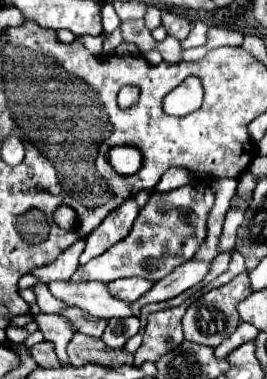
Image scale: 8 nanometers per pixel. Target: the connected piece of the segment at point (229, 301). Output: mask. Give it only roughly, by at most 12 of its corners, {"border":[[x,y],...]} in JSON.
{"border":[[247,271],[193,301],[185,339],[217,347],[239,325]]}

